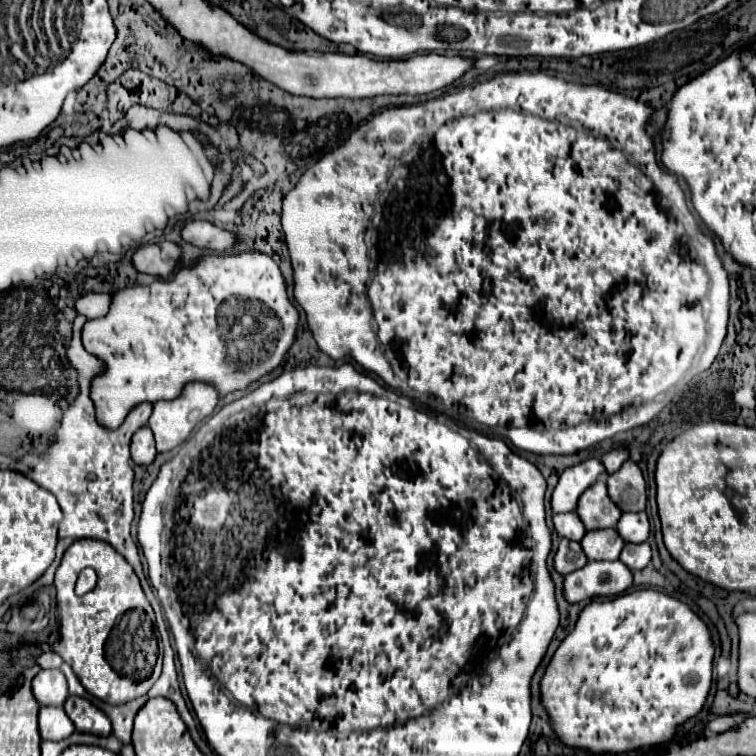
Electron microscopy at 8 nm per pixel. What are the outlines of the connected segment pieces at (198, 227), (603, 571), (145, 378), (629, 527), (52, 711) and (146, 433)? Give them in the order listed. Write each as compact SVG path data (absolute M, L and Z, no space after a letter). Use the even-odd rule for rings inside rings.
M187 221L183 231L183 241L207 249L207 251L229 251L237 245L237 235L231 231L225 231L217 225L211 225L209 221Z
M619 559L589 561L583 569L577 569L565 577L565 597L571 603L579 603L595 595L613 597L629 589L631 583L631 569L623 565Z
M259 251L211 255L191 269L181 269L171 279L155 279L151 285L115 291L107 317L87 321L81 333L85 349L107 365L107 371L95 377L91 385L97 421L105 427L119 427L137 403L175 399L189 381L213 383L221 395L245 389L251 381L279 367L293 343L297 321L299 313L287 299L277 263Z
M645 511L623 513L619 523L617 523L617 531L627 543L641 543L641 541L645 541L647 535L649 535L649 519L647 519Z
M41 707L39 709L39 733L45 741L63 741L75 731L71 719L63 707Z
M145 425L145 427L137 429L131 439L131 459L139 465L151 465L155 455L157 455L155 439L153 439L151 429Z

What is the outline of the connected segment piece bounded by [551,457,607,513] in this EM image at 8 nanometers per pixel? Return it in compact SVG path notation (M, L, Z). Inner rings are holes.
M589 457L573 467L567 467L559 475L559 483L551 497L553 513L573 511L577 507L577 499L581 497L581 493L605 475L607 475L607 471L605 471L601 459L597 459L597 457Z

